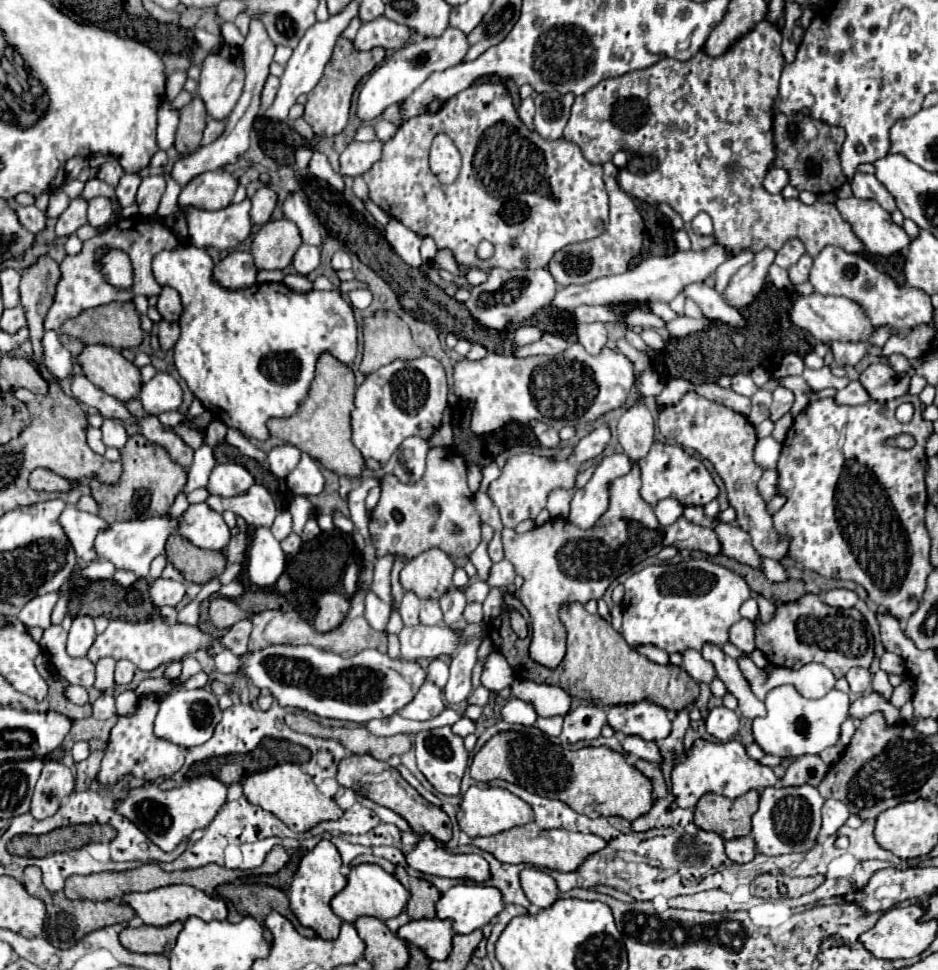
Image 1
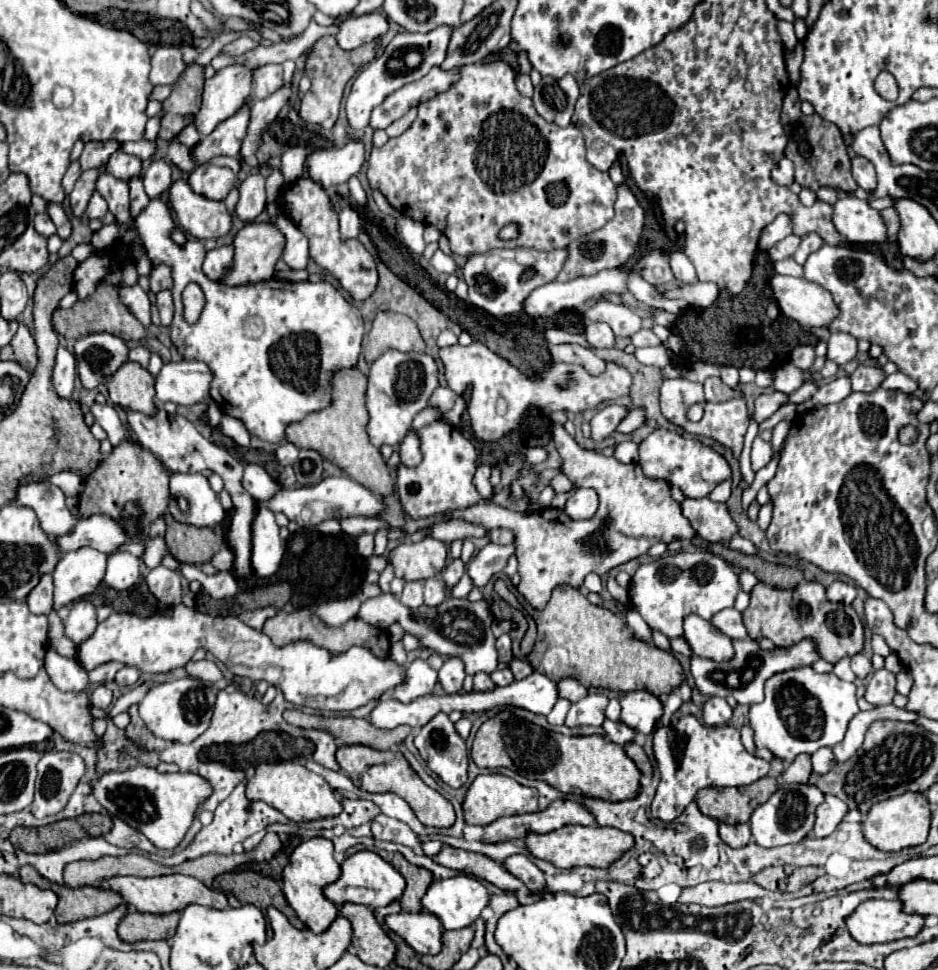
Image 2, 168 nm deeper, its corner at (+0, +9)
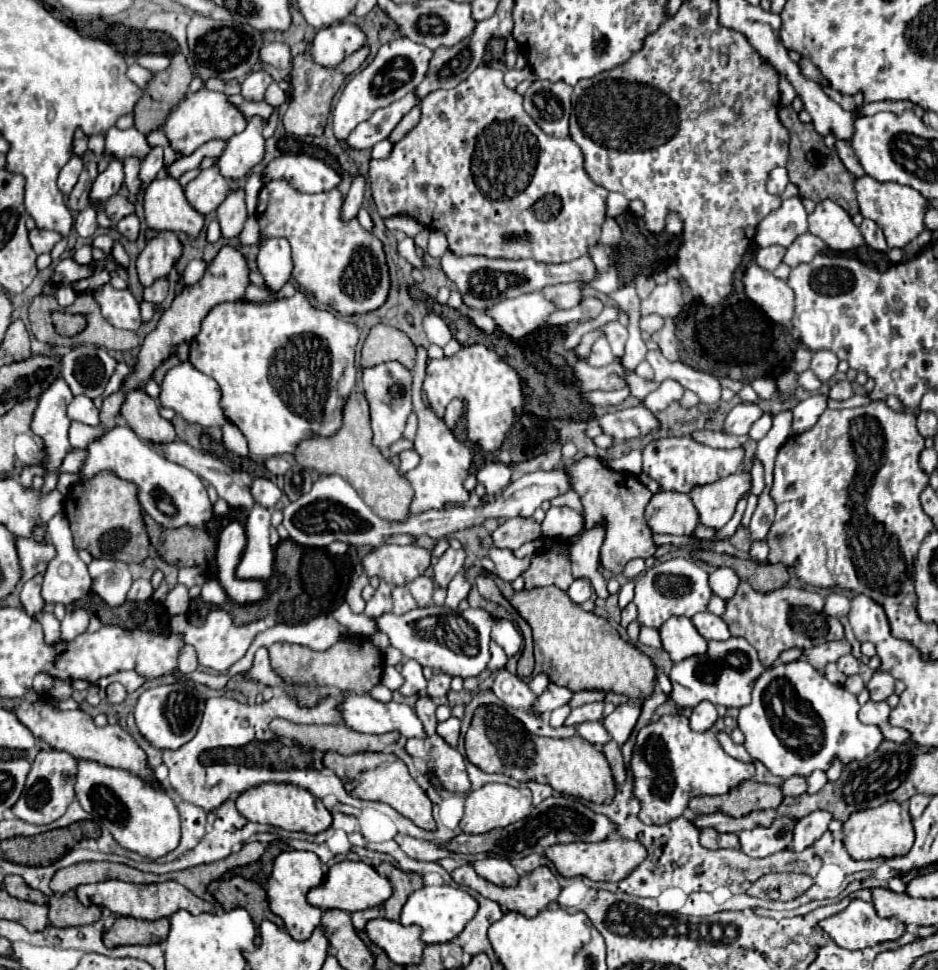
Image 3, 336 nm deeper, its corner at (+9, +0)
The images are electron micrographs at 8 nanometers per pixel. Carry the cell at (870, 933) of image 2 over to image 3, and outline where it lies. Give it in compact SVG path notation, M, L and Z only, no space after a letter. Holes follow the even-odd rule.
M854 899L842 913L820 921L820 927L832 941L848 951L874 947L882 941L898 941L906 925L898 919L880 919L872 903Z

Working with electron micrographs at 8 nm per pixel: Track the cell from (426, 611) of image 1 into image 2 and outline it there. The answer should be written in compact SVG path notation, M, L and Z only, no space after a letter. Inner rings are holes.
M427 578L425 582L425 604L439 606L445 600L445 588L439 578Z

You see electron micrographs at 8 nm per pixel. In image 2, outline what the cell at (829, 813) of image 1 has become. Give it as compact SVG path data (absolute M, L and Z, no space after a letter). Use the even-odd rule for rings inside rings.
M827 794L825 796L825 802L815 810L815 826L813 826L813 832L817 838L825 838L829 836L837 824L843 820L843 816L847 814L847 804L843 800L839 800L837 796L831 796Z

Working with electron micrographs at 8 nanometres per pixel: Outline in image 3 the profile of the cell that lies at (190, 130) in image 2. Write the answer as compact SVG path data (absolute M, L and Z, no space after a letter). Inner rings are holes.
M114 127L110 129L110 133L106 133L104 139L106 139L106 153L116 159L124 159L130 155L144 159L152 151L152 145L146 141L146 135L140 133L136 127L130 127L126 131Z

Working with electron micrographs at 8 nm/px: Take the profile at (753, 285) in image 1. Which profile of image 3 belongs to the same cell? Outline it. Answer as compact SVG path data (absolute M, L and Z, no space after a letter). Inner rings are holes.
M792 197L782 201L782 207L764 217L756 229L756 245L758 247L770 247L770 245L782 245L788 247L794 243L796 237L808 231L808 215L804 211L804 205L800 197Z

